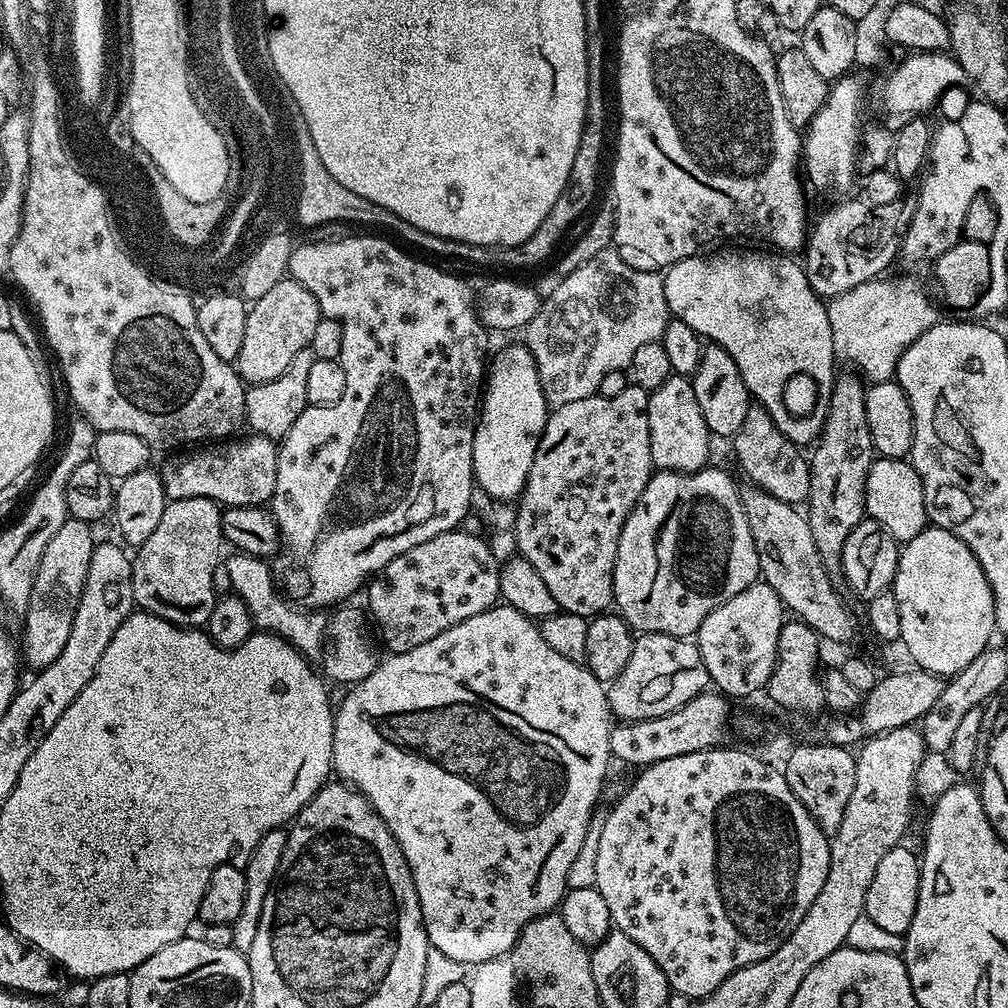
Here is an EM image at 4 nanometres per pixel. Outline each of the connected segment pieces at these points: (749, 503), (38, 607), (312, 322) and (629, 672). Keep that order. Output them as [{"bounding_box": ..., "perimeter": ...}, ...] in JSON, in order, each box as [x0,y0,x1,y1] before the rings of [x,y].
[{"bounding_box":[740,484,856,641],"perimeter":[[[753,484],[747,487],[741,489],[740,501],[750,525],[751,537],[754,538],[763,583],[770,585],[785,607],[795,617],[810,625],[821,639],[850,641],[856,632],[856,622],[829,579],[818,554],[807,515],[795,505],[782,502]]]},{"bounding_box":[22,519,94,670],"perimeter":[[[67,519],[65,524],[46,546],[38,563],[37,574],[30,590],[28,609],[23,613],[24,644],[22,640],[22,660],[32,670],[50,666],[62,654],[66,638],[74,626],[74,614],[82,598],[82,586],[86,582],[86,570],[90,570],[90,554],[94,547],[93,525],[86,520]]]},{"bounding_box":[234,278,321,385],"perimeter":[[[291,278],[280,280],[278,286],[262,294],[262,298],[251,301],[246,318],[246,338],[242,338],[242,350],[234,361],[234,367],[245,385],[278,378],[278,374],[282,374],[286,366],[294,362],[294,354],[311,345],[314,330],[318,330],[321,318],[314,294]]]},{"bounding_box":[607,632,709,721],"perimeter":[[[645,632],[635,637],[629,661],[623,667],[622,672],[607,685],[608,706],[617,721],[649,720],[650,718],[665,716],[682,706],[686,706],[686,702],[690,702],[698,693],[705,691],[709,684],[708,671],[702,662],[700,647],[696,643],[682,636]]]}]

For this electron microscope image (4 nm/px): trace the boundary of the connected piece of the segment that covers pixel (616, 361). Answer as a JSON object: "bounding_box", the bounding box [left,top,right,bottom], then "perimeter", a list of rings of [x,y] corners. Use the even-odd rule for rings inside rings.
{"bounding_box":[522,255,670,408],"perimeter":[[[623,255],[619,258],[594,258],[594,262],[582,262],[574,274],[563,277],[552,293],[543,297],[540,308],[523,329],[522,340],[528,345],[536,363],[538,378],[545,402],[552,408],[566,406],[566,402],[578,402],[578,398],[595,396],[601,391],[600,383],[611,372],[627,369],[637,349],[646,343],[663,341],[664,331],[670,321],[663,290],[663,275],[659,271],[647,272],[635,268]],[[602,260],[617,260],[616,268],[602,266]]]}

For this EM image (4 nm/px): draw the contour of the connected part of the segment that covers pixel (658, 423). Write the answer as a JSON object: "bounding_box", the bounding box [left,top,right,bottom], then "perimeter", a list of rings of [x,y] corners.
{"bounding_box":[648,374,713,472],"perimeter":[[[671,374],[648,397],[648,421],[650,422],[650,454],[653,465],[666,472],[697,472],[709,467],[708,455],[713,441],[694,398],[694,386],[687,376]]]}

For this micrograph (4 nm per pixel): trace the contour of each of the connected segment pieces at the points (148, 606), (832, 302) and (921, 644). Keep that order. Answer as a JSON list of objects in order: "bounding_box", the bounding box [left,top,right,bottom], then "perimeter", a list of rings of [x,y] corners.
[{"bounding_box":[131,498,224,629],"perimeter":[[[182,498],[168,500],[162,510],[162,519],[154,526],[154,534],[135,549],[131,557],[134,604],[137,609],[154,614],[179,628],[203,629],[214,610],[218,595],[211,582],[214,568],[222,562],[220,544],[224,540],[222,508],[210,498]]]},{"bounding_box":[827,279,938,385],"perimeter":[[[884,279],[862,282],[862,286],[827,301],[836,359],[853,364],[869,385],[892,380],[904,351],[938,322],[936,308],[918,281]]]},{"bounding_box":[890,526,996,678],"perimeter":[[[935,526],[925,527],[913,540],[907,541],[900,548],[900,561],[896,567],[896,579],[890,589],[898,602],[898,610],[902,618],[900,640],[908,647],[912,655],[912,664],[925,668],[936,676],[951,678],[957,672],[969,666],[978,654],[989,647],[991,636],[996,632],[994,622],[994,594],[978,558],[962,538],[950,534],[950,530],[942,530]]]}]

